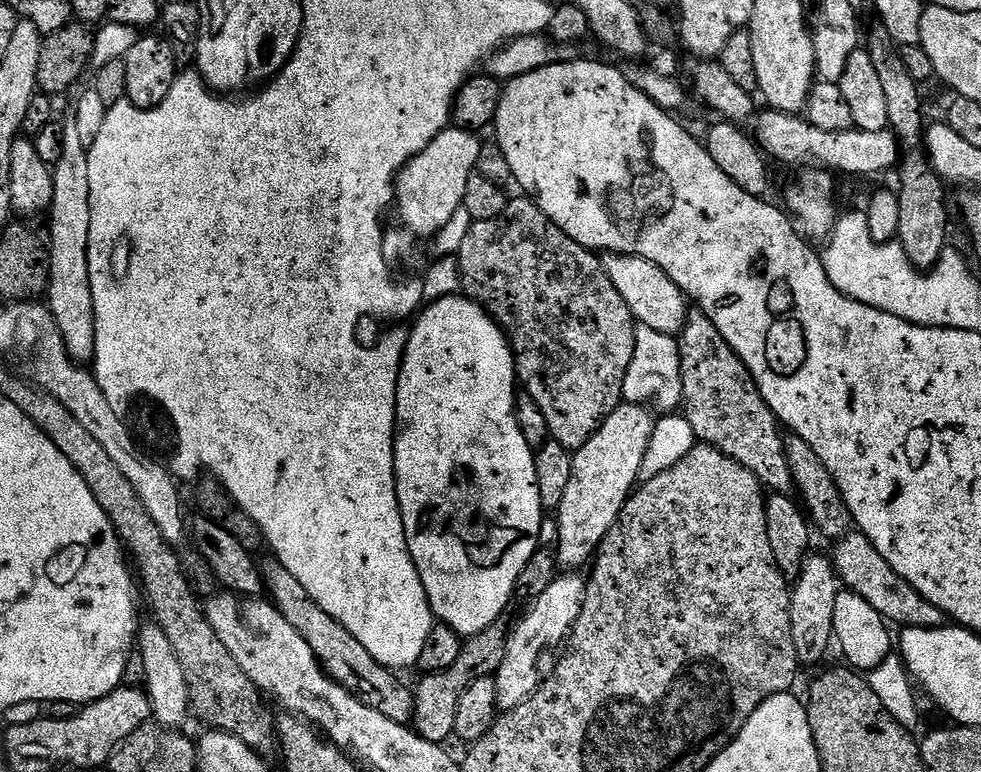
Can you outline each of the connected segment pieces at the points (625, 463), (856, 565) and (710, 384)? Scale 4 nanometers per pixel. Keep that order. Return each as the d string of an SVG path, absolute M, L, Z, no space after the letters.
M621 402L614 410L614 414L610 414L610 418L602 422L600 429L590 438L590 442L575 449L570 482L567 483L566 494L563 495L560 507L554 516L557 524L557 528L556 526L554 528L554 555L561 569L580 570L584 563L587 565L600 551L600 543L604 541L608 531L619 524L624 504L640 480L642 458L646 458L646 450L650 446L650 434L654 434L656 422L657 417L645 405Z
M853 530L841 540L835 541L834 548L836 553L831 553L830 559L841 585L847 591L858 594L858 598L866 598L866 602L870 602L870 606L874 606L874 610L878 610L880 617L887 620L889 625L900 624L899 626L904 628L945 627L944 612L938 610L934 602L926 602L926 598L922 598L922 594L918 594L918 590L914 590L914 586L910 586L906 578L897 574L890 562L886 562L886 558L882 558L882 554L874 550L870 538L866 538L858 530Z
M699 310L689 311L681 330L680 365L682 366L682 414L694 426L701 444L709 444L722 454L734 458L772 494L793 491L790 464L786 462L784 436L776 416L766 406L750 370L718 334L718 326Z

